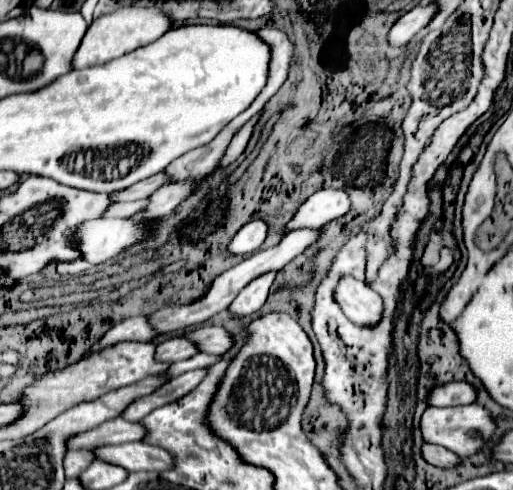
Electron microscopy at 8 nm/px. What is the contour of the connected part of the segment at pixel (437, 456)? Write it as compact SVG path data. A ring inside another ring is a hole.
M424 443L422 445L422 455L430 465L436 465L436 467L456 467L456 463L460 463L460 457L456 453L448 451L440 445Z

